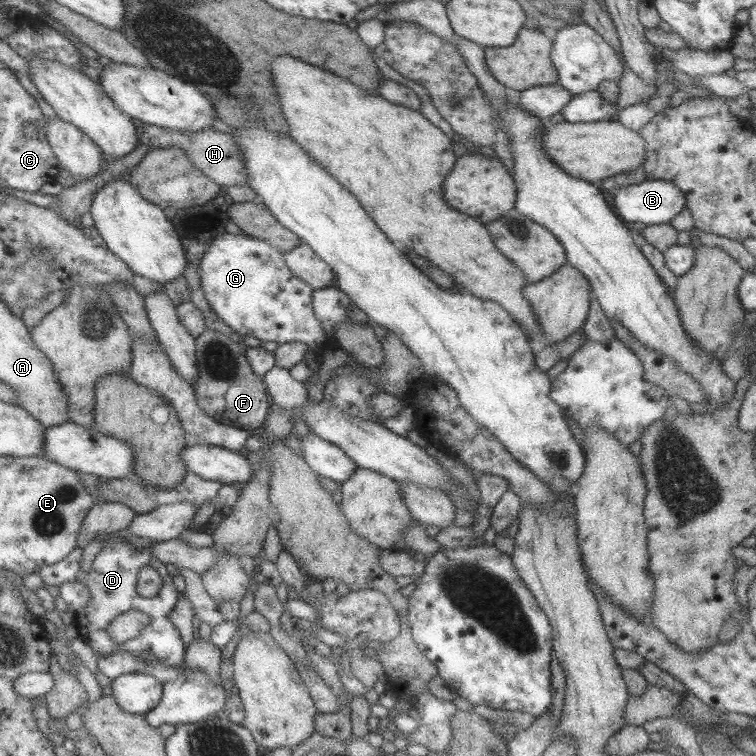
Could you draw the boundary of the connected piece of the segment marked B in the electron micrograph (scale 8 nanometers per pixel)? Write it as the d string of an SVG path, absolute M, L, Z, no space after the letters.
M643 179L635 184L620 186L614 190L613 208L624 222L643 226L669 223L671 218L683 210L683 193L672 182L666 180Z

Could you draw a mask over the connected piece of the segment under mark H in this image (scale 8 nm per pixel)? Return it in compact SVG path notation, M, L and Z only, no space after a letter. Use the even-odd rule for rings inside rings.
M142 124L142 127L143 133L141 134L141 143L143 145L150 146L153 149L171 146L180 148L189 159L189 162L197 170L200 170L207 178L210 178L215 184L223 188L238 184L246 184L246 182L244 182L246 179L246 172L242 156L230 134L214 130L211 127L188 133L147 124Z

